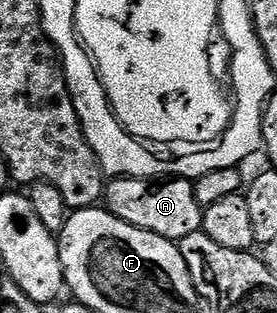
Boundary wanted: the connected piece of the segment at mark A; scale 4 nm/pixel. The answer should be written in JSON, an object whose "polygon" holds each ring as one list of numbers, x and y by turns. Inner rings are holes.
{"polygon":[[172,176,166,177,164,180,114,178,106,185,103,206,119,220,123,220,135,228,143,228,147,232,155,232,155,236,163,236,164,238,170,238,172,242,180,243,181,239,201,230,203,207,199,204,193,188,194,183,190,179,174,178]]}

